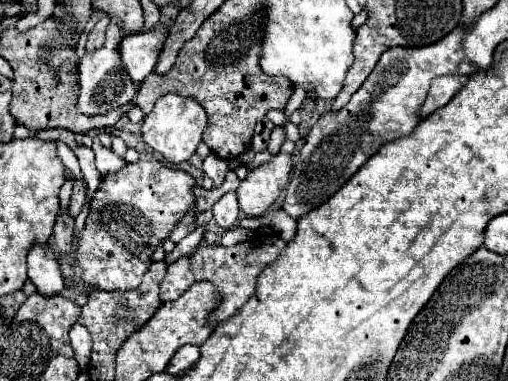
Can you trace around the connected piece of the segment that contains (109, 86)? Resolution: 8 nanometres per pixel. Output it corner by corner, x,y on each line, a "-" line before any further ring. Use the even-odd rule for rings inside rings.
110,21
108,29
106,29
106,43
104,47
100,47
98,51
94,51
92,55
84,55
80,65
78,65
78,73
80,73
80,95
76,101
76,109
82,115
100,115
112,109
118,109
126,103
130,103
136,95
134,91
134,83
130,81
130,77
126,75
126,71
122,71
122,63
118,63
118,43
122,39
120,27

